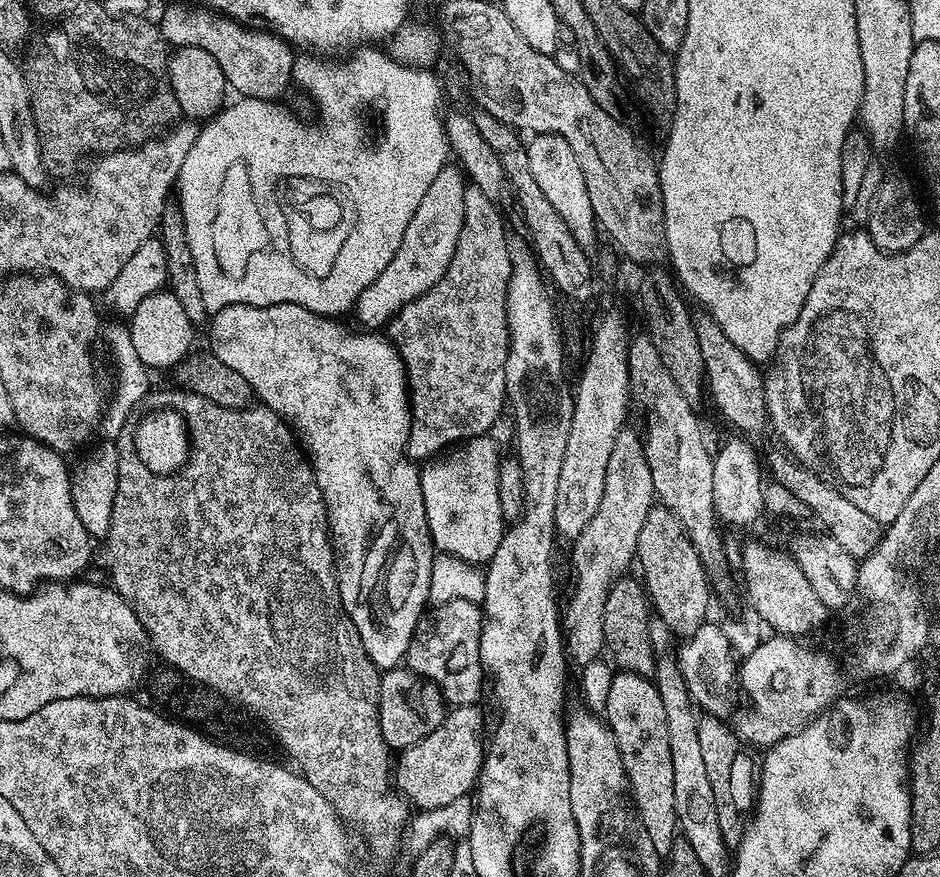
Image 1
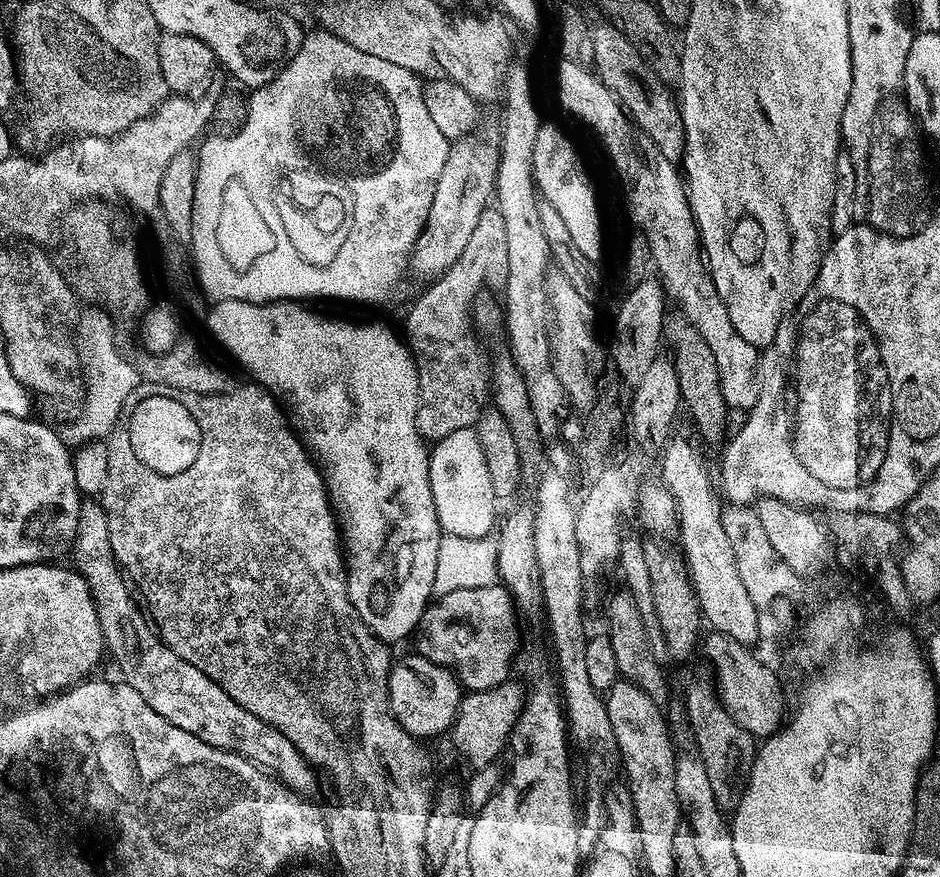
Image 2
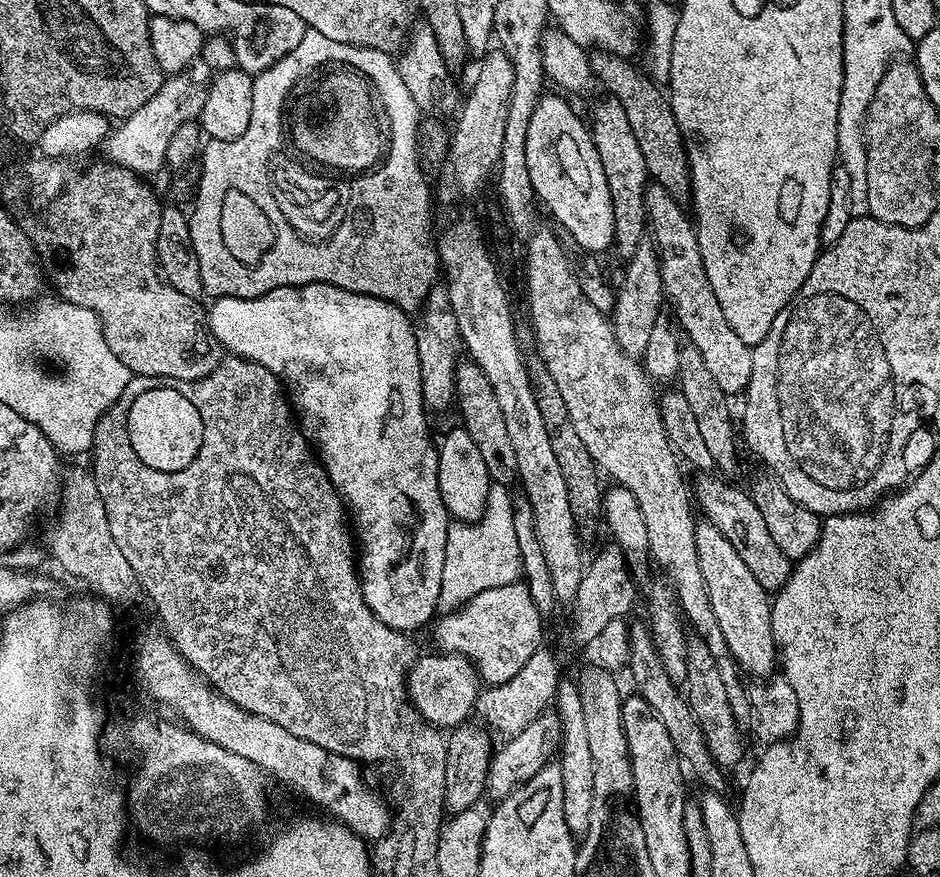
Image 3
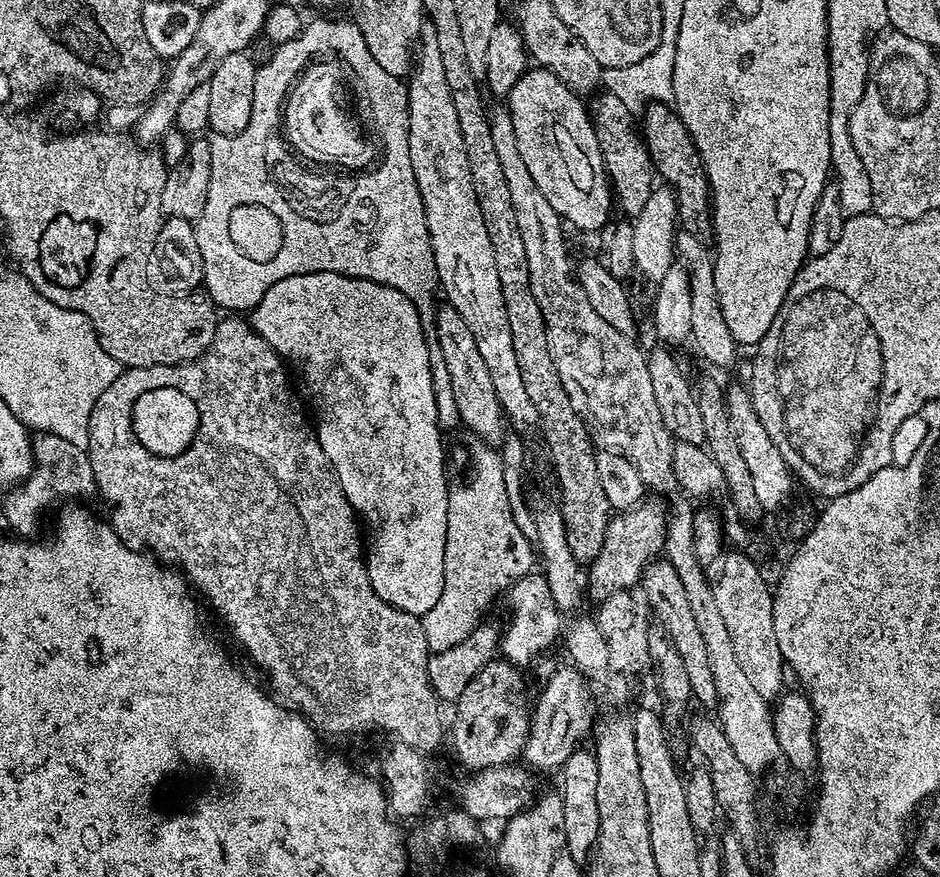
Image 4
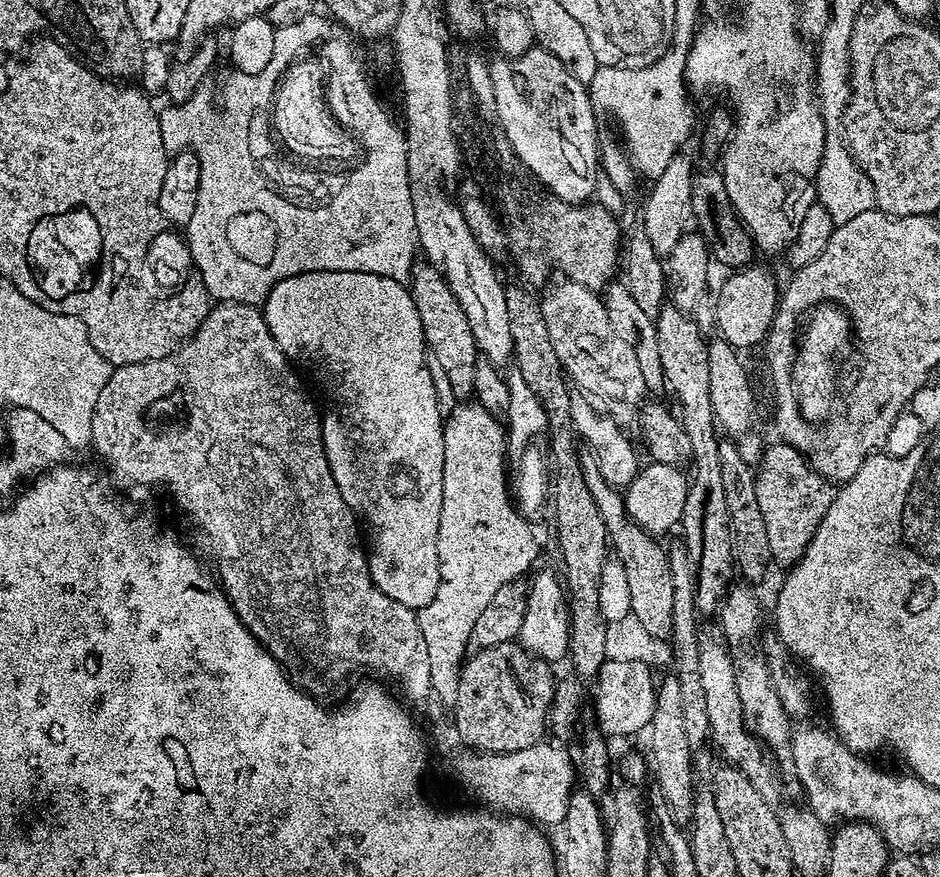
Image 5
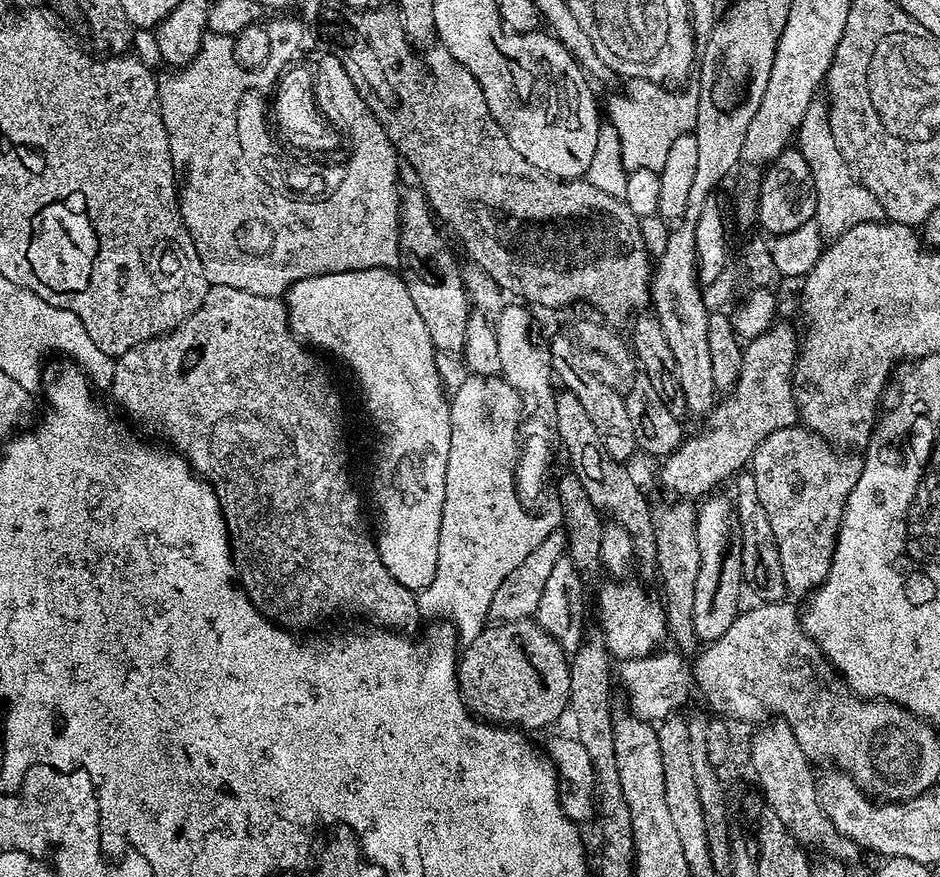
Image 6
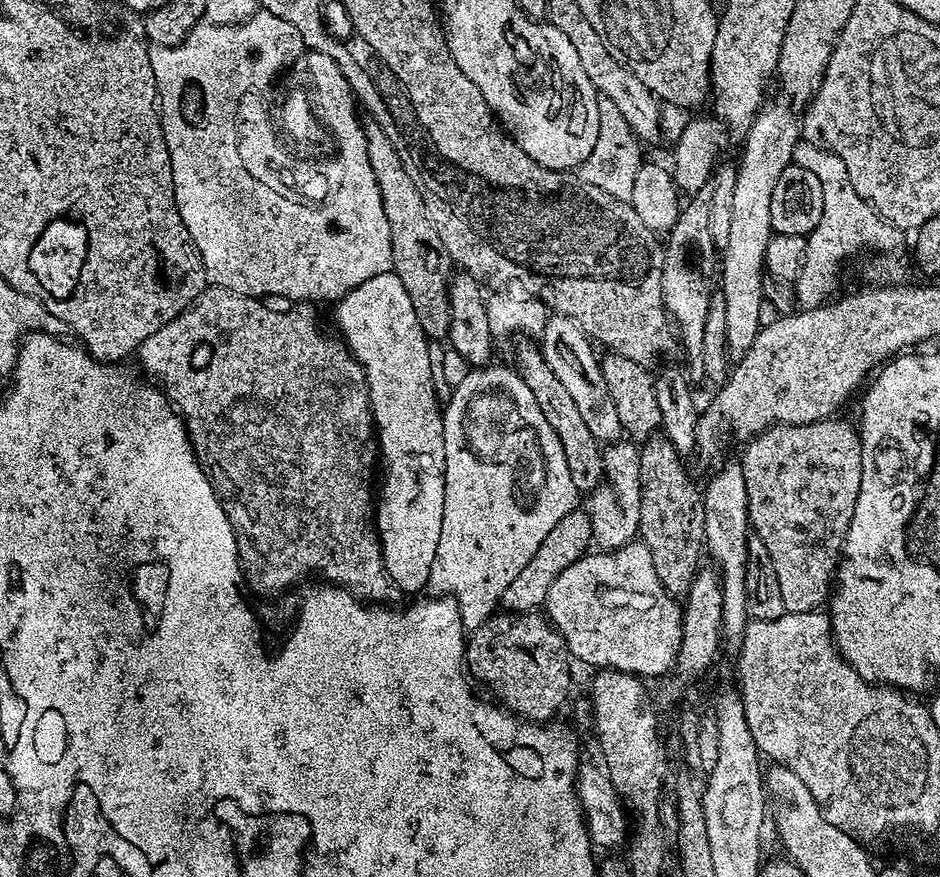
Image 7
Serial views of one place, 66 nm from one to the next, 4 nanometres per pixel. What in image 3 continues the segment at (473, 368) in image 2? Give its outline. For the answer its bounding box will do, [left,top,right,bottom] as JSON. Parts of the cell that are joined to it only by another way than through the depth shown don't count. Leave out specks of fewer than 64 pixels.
[414,286,462,412]

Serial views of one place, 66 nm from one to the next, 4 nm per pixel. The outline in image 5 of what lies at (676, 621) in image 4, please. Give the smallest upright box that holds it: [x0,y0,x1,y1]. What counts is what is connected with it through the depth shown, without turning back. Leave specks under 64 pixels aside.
[579,450,674,641]

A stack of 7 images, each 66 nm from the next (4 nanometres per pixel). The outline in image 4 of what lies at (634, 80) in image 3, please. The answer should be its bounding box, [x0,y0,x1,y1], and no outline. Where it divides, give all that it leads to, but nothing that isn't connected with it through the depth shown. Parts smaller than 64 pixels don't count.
[642,103,715,246]

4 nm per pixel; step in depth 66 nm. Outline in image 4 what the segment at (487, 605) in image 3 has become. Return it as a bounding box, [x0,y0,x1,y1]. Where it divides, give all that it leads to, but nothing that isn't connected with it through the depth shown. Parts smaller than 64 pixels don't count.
[499,570,562,665]

